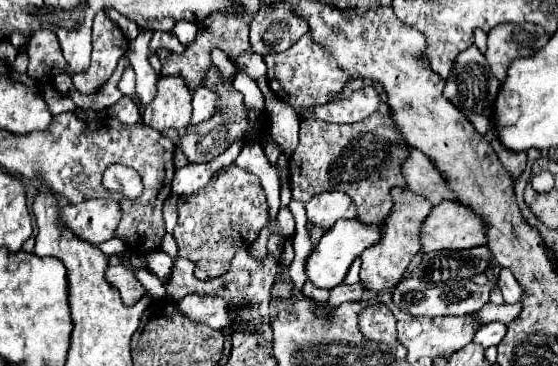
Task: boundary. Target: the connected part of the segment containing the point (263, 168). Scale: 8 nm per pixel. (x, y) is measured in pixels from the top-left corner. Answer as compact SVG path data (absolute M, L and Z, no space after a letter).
M245 143L239 157L235 159L235 165L239 165L241 169L257 175L261 179L261 185L265 189L267 195L267 203L269 203L269 213L271 213L271 221L269 227L275 225L275 217L277 211L281 207L279 203L279 173L277 167L273 163L269 163L267 155L263 153L263 145L261 143Z

